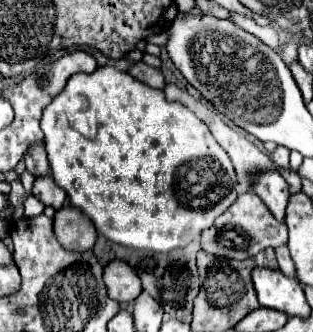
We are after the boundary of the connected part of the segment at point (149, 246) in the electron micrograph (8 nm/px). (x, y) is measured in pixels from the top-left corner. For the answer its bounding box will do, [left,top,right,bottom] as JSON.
[41,66,237,252]

